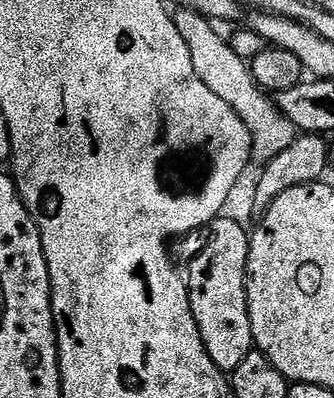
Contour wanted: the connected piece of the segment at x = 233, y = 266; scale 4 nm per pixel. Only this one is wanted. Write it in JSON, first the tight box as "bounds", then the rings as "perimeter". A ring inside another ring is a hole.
{"bounds":[186,216,253,372],"perimeter":[[[221,216],[209,222],[206,227],[208,243],[200,250],[200,255],[188,266],[186,281],[188,283],[188,299],[190,308],[194,312],[194,320],[198,324],[198,332],[202,336],[204,350],[214,360],[218,369],[231,372],[246,360],[246,356],[253,353],[252,325],[248,315],[248,239],[249,231],[243,230],[234,219]]]}

